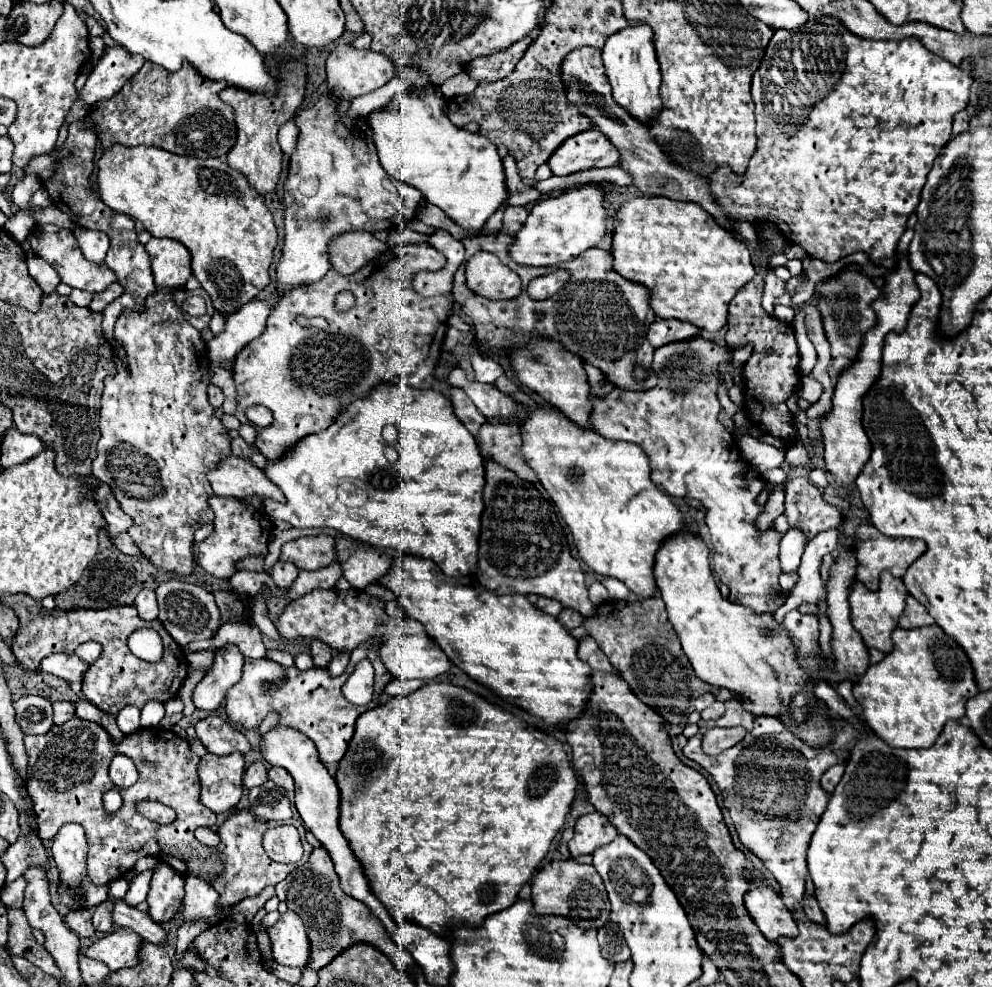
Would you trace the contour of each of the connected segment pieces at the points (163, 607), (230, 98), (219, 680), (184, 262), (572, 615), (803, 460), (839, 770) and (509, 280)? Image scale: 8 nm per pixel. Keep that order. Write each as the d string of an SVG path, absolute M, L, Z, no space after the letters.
M170 579L170 581L160 583L160 587L156 589L156 595L158 595L158 605L160 605L158 619L162 621L166 631L174 637L174 641L180 647L184 647L196 639L210 639L216 633L216 629L222 625L214 595L210 591L202 589L200 585Z
M284 61L282 67L282 75L284 75L284 89L280 83L278 95L274 99L268 99L264 95L258 93L246 93L234 87L226 87L224 91L220 91L220 99L224 103L228 103L234 109L234 117L236 117L236 127L238 127L238 137L234 147L228 151L226 159L228 165L236 171L240 171L252 189L256 189L260 195L266 195L268 191L276 189L280 171L282 171L282 149L278 145L278 129L294 119L296 109L302 103L304 97L304 83L306 83L306 67L298 61Z
M236 645L220 647L216 651L210 673L206 673L204 679L194 689L192 701L196 709L214 711L224 701L228 689L236 685L236 681L242 677L242 667L244 667L244 655Z
M150 239L146 251L152 261L152 273L158 289L184 287L192 275L188 249L174 239Z
M562 609L562 613L558 615L558 621L560 621L566 629L580 627L584 619L586 619L586 617L584 617L584 615L580 615L580 613L578 613L578 611L574 611L574 609Z
M798 441L798 445L794 445L794 449L788 449L786 451L786 461L790 465L808 465L810 455L804 453L804 445Z
M834 765L834 767L830 767L830 769L822 775L822 787L824 787L828 793L832 793L834 787L838 785L838 781L842 779L842 773L844 773L844 765Z
M478 251L466 263L466 283L474 293L490 299L512 299L520 293L520 277L494 253Z

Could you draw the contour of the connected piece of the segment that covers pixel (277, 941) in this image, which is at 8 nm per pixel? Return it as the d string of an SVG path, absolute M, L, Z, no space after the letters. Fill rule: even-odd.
M286 911L280 921L268 929L274 959L280 965L288 967L300 967L304 969L310 961L310 939L308 939L308 927L304 921L294 913Z

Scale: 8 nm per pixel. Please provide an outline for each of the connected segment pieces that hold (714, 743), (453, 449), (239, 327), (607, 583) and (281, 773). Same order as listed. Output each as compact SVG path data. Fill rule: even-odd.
M714 727L704 735L704 753L718 755L724 749L730 749L734 743L740 743L744 735L744 727Z
M384 383L384 385L376 385L368 391L366 397L352 401L346 411L324 431L320 431L318 435L306 435L302 437L298 443L294 443L290 449L284 451L284 455L280 459L268 461L264 467L264 473L282 489L282 493L286 495L286 503L278 503L272 499L264 499L264 513L276 521L286 521L294 527L332 527L344 535L350 535L356 541L362 541L366 545L378 547L378 549L398 549L404 553L414 553L414 555L422 555L422 557L430 557L432 561L438 563L438 567L448 575L448 577L460 577L460 575L468 575L474 573L476 569L476 561L478 561L478 533L480 533L480 515L482 515L482 489L484 489L484 459L480 455L480 449L474 441L474 437L468 433L468 429L454 417L454 407L452 401L444 396L441 392L434 389L416 389L416 387L404 387L398 383ZM386 423L392 423L398 431L398 437L394 441L394 449L398 451L398 461L390 463L384 457L384 445L380 445L380 433L382 427Z
M274 295L264 301L250 301L244 307L240 307L236 313L232 313L226 319L224 331L208 341L210 361L220 367L224 367L226 363L232 365L236 355L264 331L270 305L274 305L274 299L278 297L280 295Z
M602 579L602 585L608 589L612 599L626 599L630 595L630 589L618 579Z
M270 767L268 771L268 779L272 779L276 785L280 785L282 789L286 789L288 793L294 791L294 781L290 777L290 773L286 769L280 769L280 767Z

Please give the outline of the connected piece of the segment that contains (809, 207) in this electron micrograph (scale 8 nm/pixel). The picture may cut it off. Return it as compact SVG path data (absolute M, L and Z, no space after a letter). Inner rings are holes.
M820 17L810 19L798 31L778 29L768 43L766 55L752 77L752 101L756 105L756 135L758 135L758 149L752 155L746 175L730 175L728 167L720 167L716 173L710 175L710 189L716 199L716 205L734 217L734 221L748 221L748 223L772 223L776 225L784 237L796 245L800 245L810 257L822 259L826 263L834 263L840 257L852 255L856 251L866 251L876 265L884 265L888 269L894 267L894 255L902 233L906 231L906 221L914 213L920 201L920 191L926 185L926 175L934 157L940 153L942 145L950 141L952 131L952 117L966 109L970 101L970 91L974 83L974 61L962 59L962 63L952 65L942 57L930 53L918 37L908 37L902 41L872 41L862 39L850 33L842 21L836 17Z

